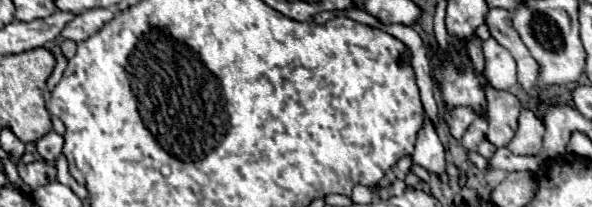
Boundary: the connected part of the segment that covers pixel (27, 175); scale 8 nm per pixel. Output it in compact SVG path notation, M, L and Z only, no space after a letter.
M36 160L32 164L18 166L18 174L32 190L36 190L36 188L56 180L56 166L48 164L48 162L42 162L42 160Z

